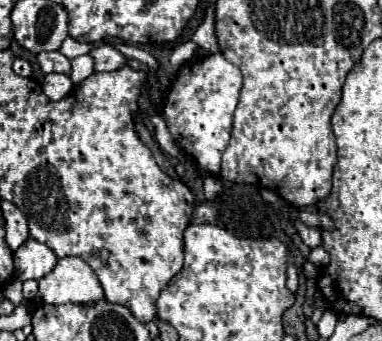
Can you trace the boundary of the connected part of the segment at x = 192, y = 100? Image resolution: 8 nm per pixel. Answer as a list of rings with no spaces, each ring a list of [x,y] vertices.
[[[217,52],[201,62],[185,64],[179,70],[177,80],[173,82],[171,92],[167,96],[167,104],[163,108],[165,122],[175,142],[185,152],[189,152],[201,168],[205,168],[211,174],[219,174],[221,156],[231,138],[233,112],[237,108],[241,82],[241,70],[229,60],[225,60],[221,52]]]

